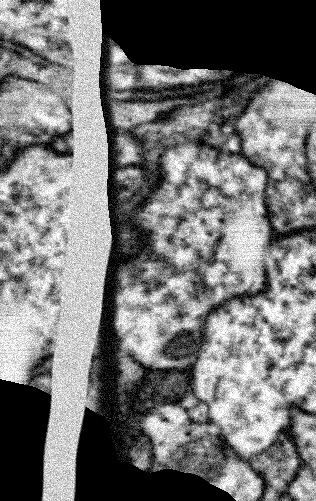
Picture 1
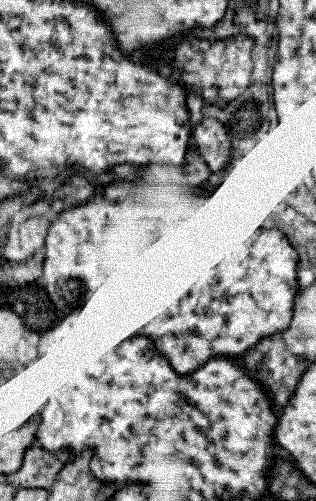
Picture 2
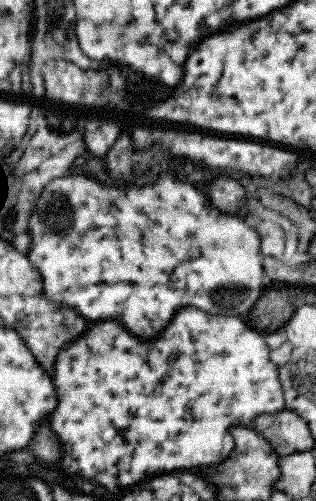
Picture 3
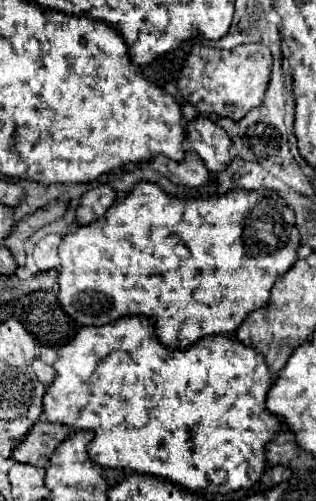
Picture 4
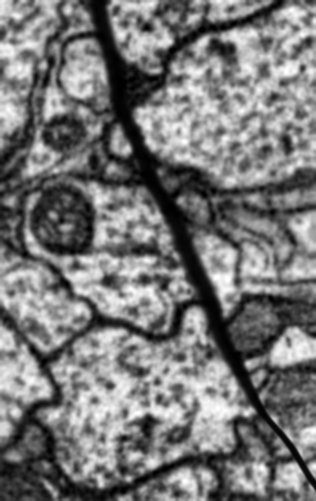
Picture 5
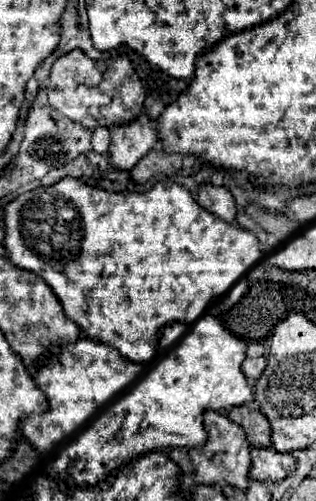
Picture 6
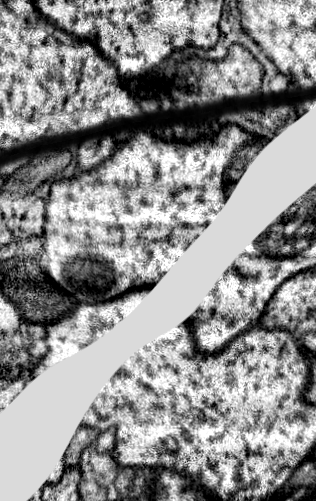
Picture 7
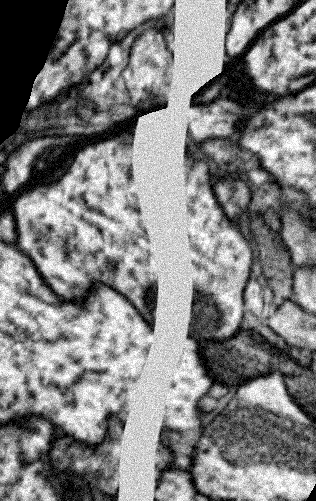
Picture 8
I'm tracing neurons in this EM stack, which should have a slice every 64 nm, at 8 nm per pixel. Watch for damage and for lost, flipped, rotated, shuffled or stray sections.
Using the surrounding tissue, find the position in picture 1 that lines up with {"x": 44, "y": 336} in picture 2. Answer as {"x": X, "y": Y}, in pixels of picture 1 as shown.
{"x": 197, "y": 388}

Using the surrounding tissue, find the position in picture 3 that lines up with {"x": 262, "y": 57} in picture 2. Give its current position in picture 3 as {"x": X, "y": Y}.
{"x": 39, "y": 87}

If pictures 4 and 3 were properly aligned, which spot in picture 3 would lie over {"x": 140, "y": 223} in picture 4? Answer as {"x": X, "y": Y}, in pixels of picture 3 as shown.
{"x": 178, "y": 212}

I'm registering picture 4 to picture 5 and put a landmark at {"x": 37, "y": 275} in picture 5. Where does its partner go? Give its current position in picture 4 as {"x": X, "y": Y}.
{"x": 292, "y": 281}

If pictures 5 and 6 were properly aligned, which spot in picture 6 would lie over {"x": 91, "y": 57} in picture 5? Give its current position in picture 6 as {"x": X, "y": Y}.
{"x": 77, "y": 74}

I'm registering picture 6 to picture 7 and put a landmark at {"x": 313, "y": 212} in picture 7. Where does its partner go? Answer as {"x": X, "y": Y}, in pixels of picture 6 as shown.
{"x": 23, "y": 212}

